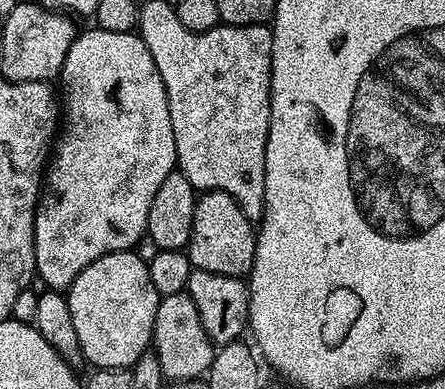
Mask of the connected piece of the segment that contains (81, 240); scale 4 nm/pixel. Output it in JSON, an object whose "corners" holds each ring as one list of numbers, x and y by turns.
{"corners":[[91,28,77,33,76,39,70,44,66,58,58,75,58,82,64,85,62,90,62,129,54,142,50,161,46,167,40,202,36,206,36,227,34,228,34,256,36,257,36,274,45,282,49,291,66,292,72,281,80,275,94,260,104,254,113,254,115,250,131,250,136,242,146,234,150,203,158,188,162,188,162,180,177,169,176,149,174,148,174,128,170,128,170,104,166,100,166,88,162,84,162,76,158,76,158,67,154,65,154,56,150,56,150,48,142,41,139,33,106,32,99,28]]}

